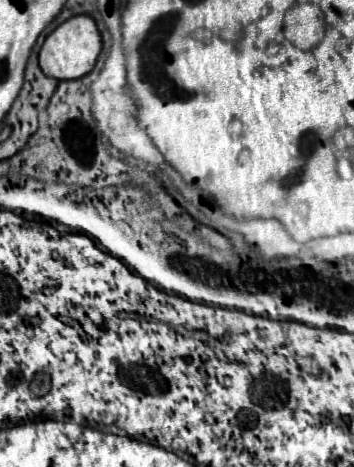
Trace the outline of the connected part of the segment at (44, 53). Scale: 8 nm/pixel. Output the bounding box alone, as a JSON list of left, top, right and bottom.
[40,16,102,80]

